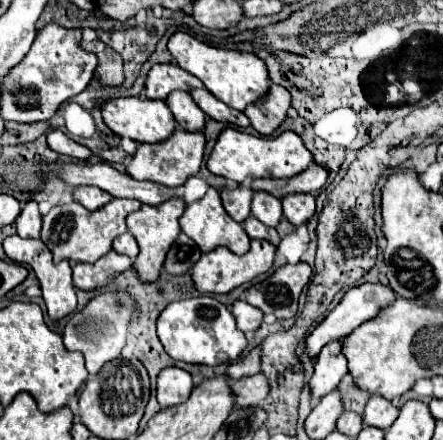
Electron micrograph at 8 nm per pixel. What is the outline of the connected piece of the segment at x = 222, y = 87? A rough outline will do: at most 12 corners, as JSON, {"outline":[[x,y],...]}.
{"outline":[[183,32],[167,48],[183,70],[239,112],[269,92],[255,54]]}

